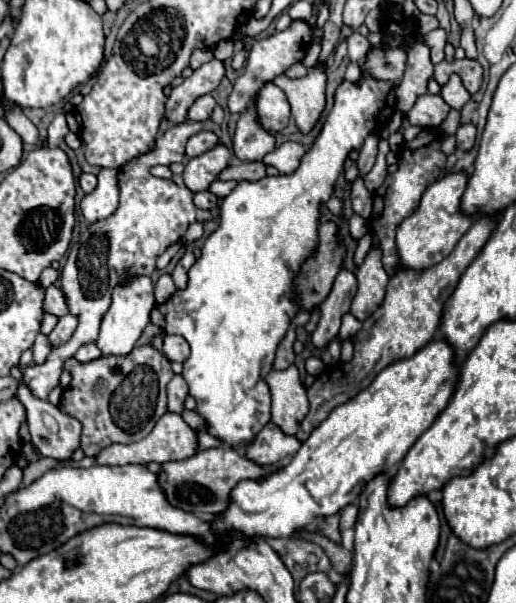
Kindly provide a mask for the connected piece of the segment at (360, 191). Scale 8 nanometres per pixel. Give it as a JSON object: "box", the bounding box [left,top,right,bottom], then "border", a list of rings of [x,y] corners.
{"box":[350,177,372,219],"border":[[[360,177],[352,183],[350,201],[352,201],[354,213],[358,213],[358,215],[364,217],[364,219],[370,217],[370,213],[372,213],[372,193],[364,187],[364,181],[362,181]]]}

